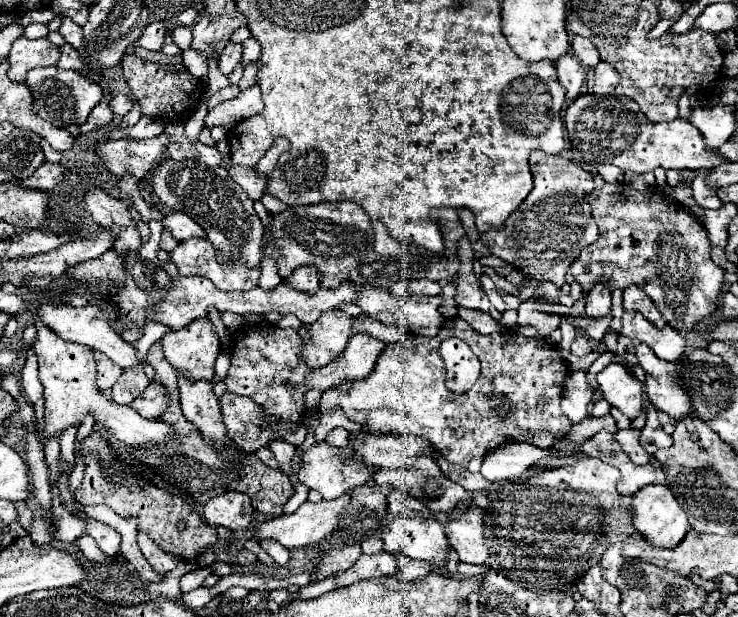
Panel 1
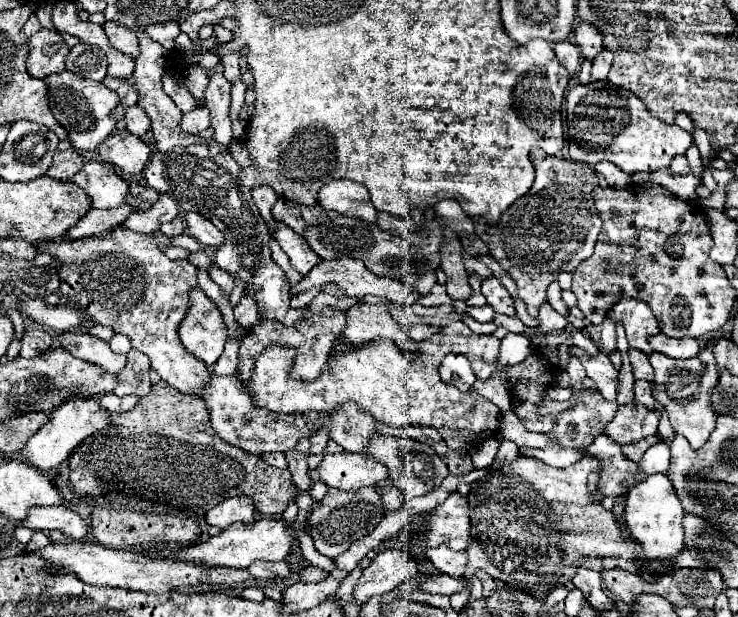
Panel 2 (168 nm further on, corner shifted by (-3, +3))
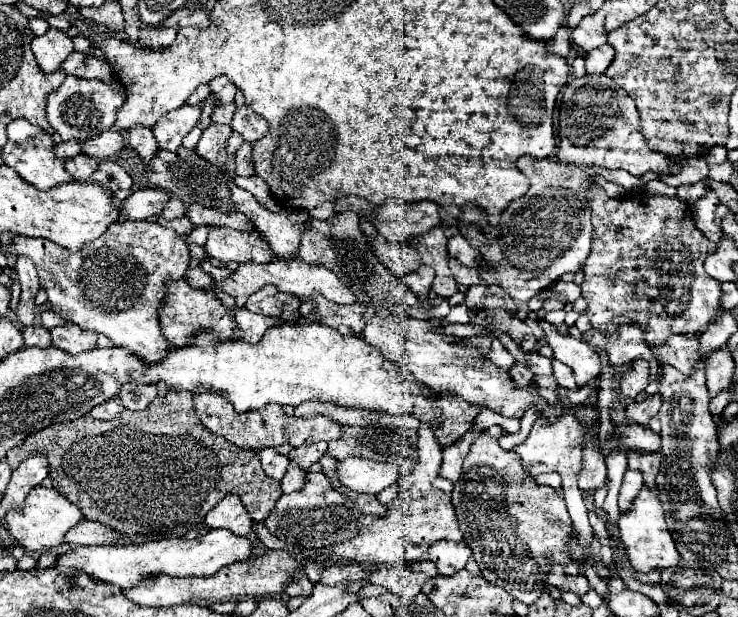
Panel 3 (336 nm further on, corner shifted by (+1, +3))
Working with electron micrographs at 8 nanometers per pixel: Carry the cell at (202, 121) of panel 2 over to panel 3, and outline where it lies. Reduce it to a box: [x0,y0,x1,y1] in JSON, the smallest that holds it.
[152,105,202,151]

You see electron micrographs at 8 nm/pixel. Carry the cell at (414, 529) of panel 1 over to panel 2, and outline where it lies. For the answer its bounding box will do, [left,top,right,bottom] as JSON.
[426,545,466,577]

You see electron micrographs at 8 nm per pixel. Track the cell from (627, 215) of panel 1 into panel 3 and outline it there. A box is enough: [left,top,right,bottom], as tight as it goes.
[580,183,722,345]

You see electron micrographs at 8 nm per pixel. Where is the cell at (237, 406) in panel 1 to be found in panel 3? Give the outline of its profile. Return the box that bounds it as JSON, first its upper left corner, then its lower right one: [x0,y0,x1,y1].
[194,391,342,449]

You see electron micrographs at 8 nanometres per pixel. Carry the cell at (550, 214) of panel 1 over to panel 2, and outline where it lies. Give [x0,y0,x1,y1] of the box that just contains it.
[476,149,602,319]

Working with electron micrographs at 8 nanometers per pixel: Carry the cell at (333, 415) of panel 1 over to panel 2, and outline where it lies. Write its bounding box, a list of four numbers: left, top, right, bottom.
[310,429,328,455]

